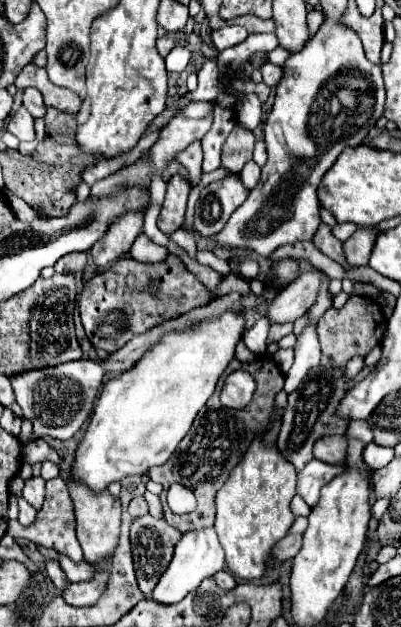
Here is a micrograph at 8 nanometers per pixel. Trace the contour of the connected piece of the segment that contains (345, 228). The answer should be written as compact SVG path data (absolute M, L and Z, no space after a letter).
M337 223L333 227L333 235L339 239L339 241L347 241L353 233L355 233L357 225L355 223Z

